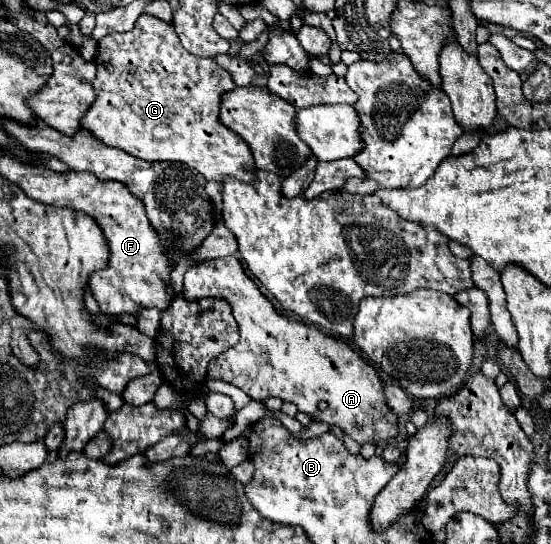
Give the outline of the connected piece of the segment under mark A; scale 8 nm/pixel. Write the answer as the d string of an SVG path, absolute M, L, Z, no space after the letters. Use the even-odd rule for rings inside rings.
M229 255L194 263L186 271L182 295L188 301L204 297L224 299L234 311L240 341L236 347L230 347L212 359L208 367L210 379L228 381L256 401L266 401L270 397L290 401L318 421L340 427L360 445L366 441L378 443L398 433L398 417L386 407L382 381L376 369L368 365L344 339L328 333L324 335L312 325L304 325L278 313L260 293L256 283L246 275L238 257ZM322 401L326 403L324 413L318 409Z

